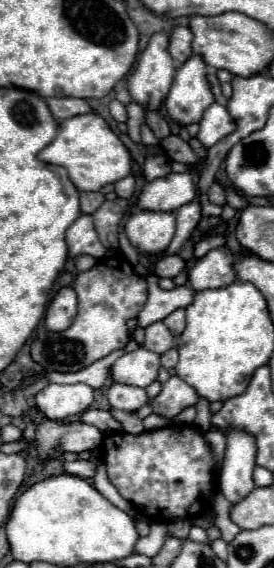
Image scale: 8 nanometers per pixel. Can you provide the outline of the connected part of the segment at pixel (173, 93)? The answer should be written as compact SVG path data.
M193 54L175 74L165 98L165 110L175 122L191 124L199 122L211 102L215 102L215 98L207 82L207 64L199 54Z

